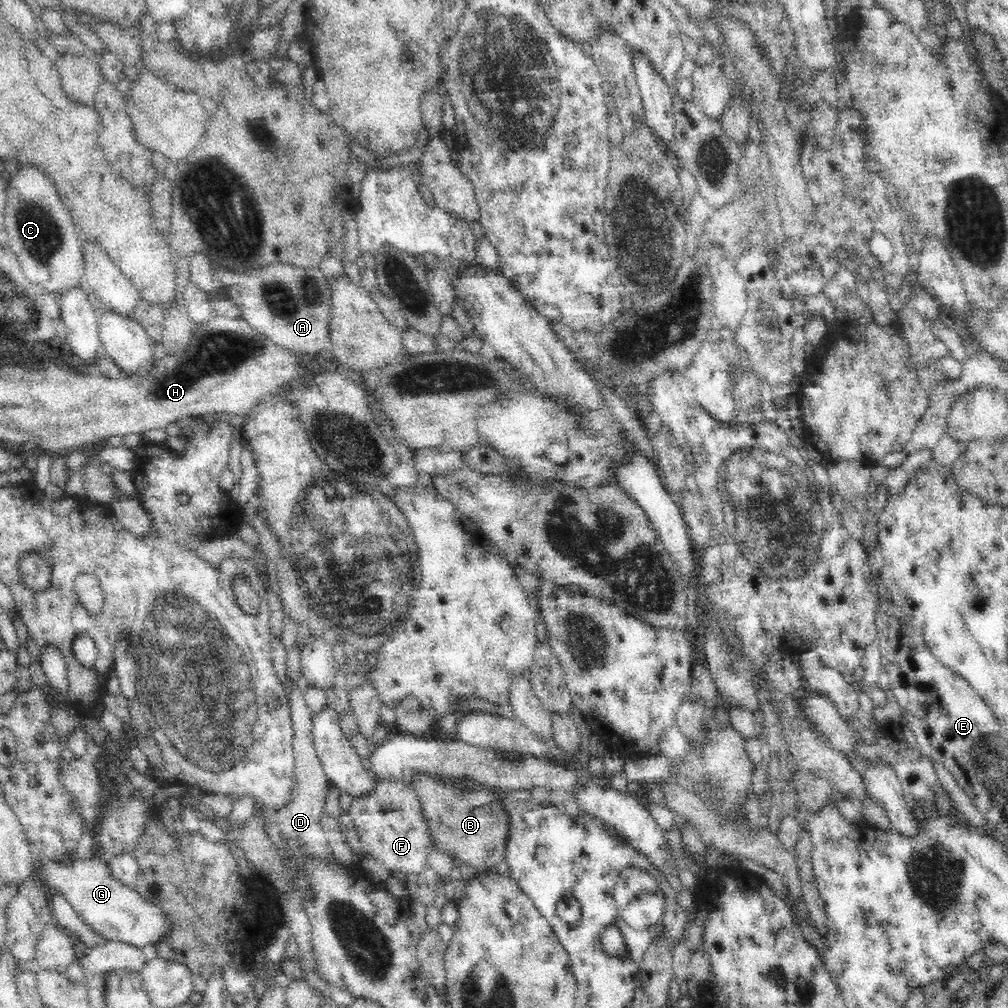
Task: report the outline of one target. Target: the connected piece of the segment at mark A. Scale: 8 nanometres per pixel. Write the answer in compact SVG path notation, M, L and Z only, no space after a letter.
M210 263L212 274L222 279L224 284L230 287L230 298L239 306L241 317L248 321L256 331L264 334L277 346L287 348L303 355L316 357L318 352L332 349L330 326L332 326L332 287L328 278L322 274L318 267L292 268L285 264L274 264L270 268L262 270L250 270L246 275L238 275L238 272L229 272L225 268L213 268Z

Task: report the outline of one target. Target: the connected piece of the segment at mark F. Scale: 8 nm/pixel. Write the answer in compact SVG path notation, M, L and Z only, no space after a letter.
M394 780L376 781L372 790L362 796L353 798L349 814L354 821L360 840L367 846L367 854L382 861L382 864L389 871L414 874L414 872L426 870L428 856L430 856L432 850L436 849L436 841L432 839L431 826L425 818L420 797L416 794L412 784Z

